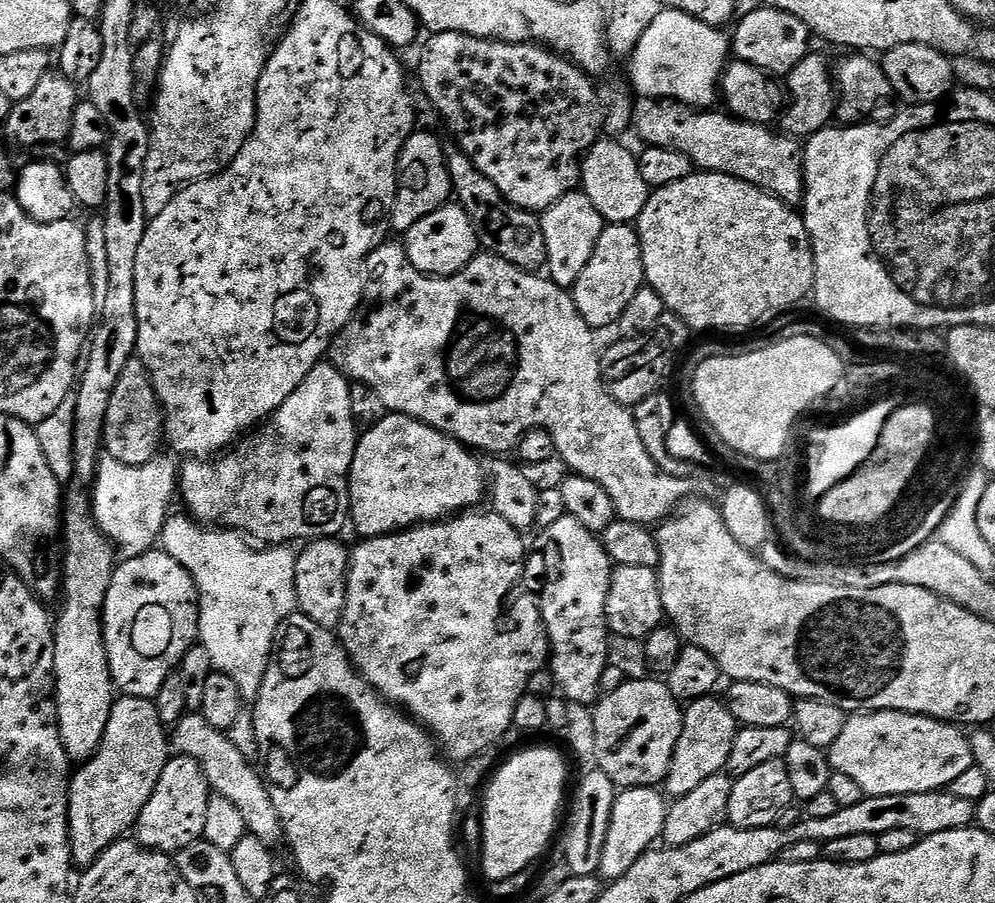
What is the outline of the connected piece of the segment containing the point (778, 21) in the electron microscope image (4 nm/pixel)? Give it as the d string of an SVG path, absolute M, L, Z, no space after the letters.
M762 6L735 21L730 32L730 52L735 59L758 66L770 76L784 78L794 70L794 66L798 66L798 62L802 62L804 56L809 55L808 40L808 27L794 18L794 14Z

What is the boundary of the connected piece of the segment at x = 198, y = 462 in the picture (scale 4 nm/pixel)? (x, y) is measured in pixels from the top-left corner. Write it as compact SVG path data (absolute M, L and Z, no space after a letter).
M331 362L316 364L310 370L310 374L306 374L306 378L300 383L298 390L294 390L294 394L290 394L290 398L286 398L286 402L282 402L282 406L278 406L278 410L268 417L266 423L259 430L245 435L235 447L225 451L219 458L213 460L208 458L185 459L178 468L178 496L179 499L184 499L184 504L189 509L184 508L190 513L192 520L204 526L219 526L222 529L235 529L245 537L255 538L257 541L263 542L268 546L288 546L293 543L291 540L311 542L321 538L339 537L341 535L339 532L343 530L344 524L346 528L350 520L352 499L348 497L348 475L352 469L352 459L354 458L354 450L356 449L358 439L356 420L350 410L351 389L352 384L348 377L345 376L344 373L339 372Z

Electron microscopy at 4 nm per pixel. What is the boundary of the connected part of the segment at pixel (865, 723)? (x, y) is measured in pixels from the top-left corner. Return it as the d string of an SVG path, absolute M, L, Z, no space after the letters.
M866 712L863 714L849 715L848 721L842 726L842 734L838 734L838 742L827 749L828 760L832 763L833 772L841 772L849 778L854 778L858 786L862 786L865 796L881 796L882 794L922 794L923 792L938 792L947 789L954 782L954 778L959 778L965 770L970 770L974 766L972 758L972 745L967 735L963 736L961 729L957 725L946 721L936 720L932 716L918 716L915 712Z

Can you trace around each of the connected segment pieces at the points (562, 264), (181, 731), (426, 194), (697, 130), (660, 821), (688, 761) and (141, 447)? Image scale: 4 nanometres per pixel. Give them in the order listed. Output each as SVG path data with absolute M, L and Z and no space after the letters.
M583 190L567 192L558 198L550 207L544 209L540 216L542 238L546 238L546 275L559 288L571 290L574 282L582 275L582 270L590 263L594 254L594 246L602 234L606 221L598 210L594 210L594 202Z
M186 714L174 725L170 732L170 744L179 755L194 758L202 766L208 779L209 789L215 795L227 798L242 814L246 821L248 835L258 838L258 842L266 842L270 846L285 839L284 823L278 818L278 810L274 810L274 801L270 798L270 790L264 784L263 775L252 765L253 761L234 746L227 732L219 732L206 718L199 714Z
M420 131L411 132L400 151L400 161L396 167L396 197L390 209L390 228L393 233L407 234L414 222L422 222L426 214L449 203L453 195L445 145L440 145L434 133Z
M640 98L635 101L634 107L634 132L645 140L645 145L682 150L682 154L691 158L699 171L721 172L742 182L750 182L789 206L803 201L804 154L797 137L767 124L737 120L723 111L697 110L688 104L679 104L677 100Z
M634 787L619 791L613 810L610 827L603 846L602 860L599 862L599 875L608 882L617 880L662 837L665 828L668 802L665 795L655 787Z
M715 695L703 696L701 700L691 701L683 709L684 725L678 746L674 746L668 776L662 782L663 791L669 797L690 794L690 790L695 790L706 778L721 775L727 769L730 746L736 737L738 725L727 703L723 699L716 699Z
M139 358L126 362L126 370L118 378L118 386L114 386L114 394L110 394L110 410L106 410L106 426L104 427L104 448L107 455L118 458L118 462L126 462L130 466L138 466L150 462L157 456L156 448L162 444L164 417L160 407L160 399L152 385L150 374Z

